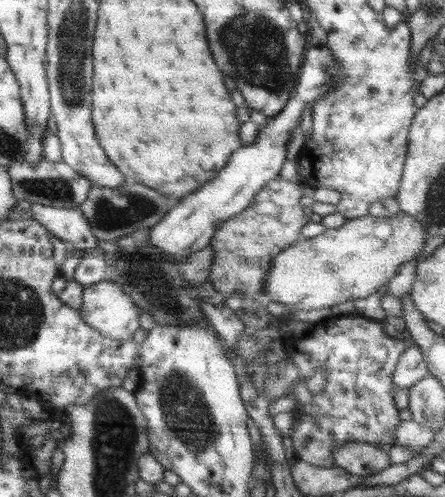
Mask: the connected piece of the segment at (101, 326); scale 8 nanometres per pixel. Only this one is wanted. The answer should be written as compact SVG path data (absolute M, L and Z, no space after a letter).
M108 279L85 287L79 311L97 332L114 340L130 340L139 328L139 308Z

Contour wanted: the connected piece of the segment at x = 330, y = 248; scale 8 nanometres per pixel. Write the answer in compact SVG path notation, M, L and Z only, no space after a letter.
M402 212L388 218L362 216L347 222L340 228L327 229L316 238L300 238L294 245L283 250L272 259L266 275L263 302L280 302L290 313L298 310L326 309L342 304L346 300L366 298L377 291L385 291L389 281L396 276L404 262L420 260L417 256L426 245L426 230L418 220Z

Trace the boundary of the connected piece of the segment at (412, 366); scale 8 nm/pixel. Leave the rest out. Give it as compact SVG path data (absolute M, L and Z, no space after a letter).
M412 343L412 346L408 346L402 352L402 356L400 356L400 360L397 362L393 374L395 390L410 388L415 382L420 381L423 376L428 374L429 370L423 361L420 348L415 343Z

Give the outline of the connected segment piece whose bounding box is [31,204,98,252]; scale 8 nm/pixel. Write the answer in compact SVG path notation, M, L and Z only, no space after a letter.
M31 205L32 219L42 224L49 235L60 241L66 241L80 252L94 250L98 247L97 239L86 224L86 218L80 210L54 208L54 206Z

